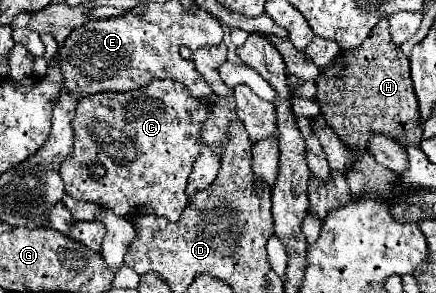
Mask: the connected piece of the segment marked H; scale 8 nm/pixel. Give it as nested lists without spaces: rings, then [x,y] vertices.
[[[382,19],[356,51],[344,51],[318,77],[318,103],[328,125],[350,147],[366,149],[372,133],[386,133],[402,147],[420,145],[418,101],[412,89],[408,57],[392,43],[388,19]]]

